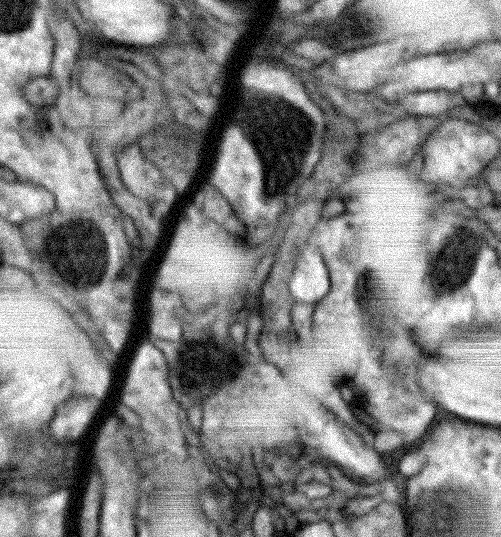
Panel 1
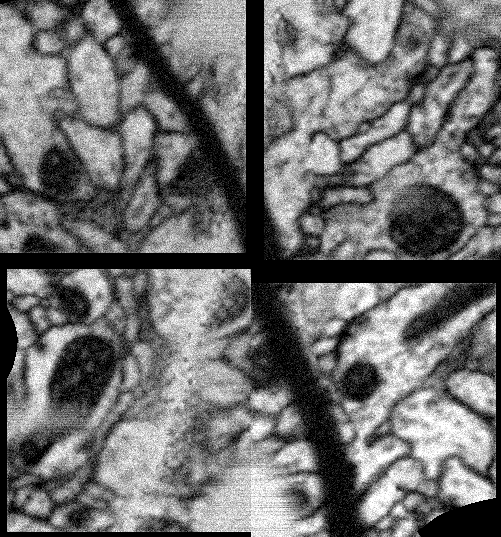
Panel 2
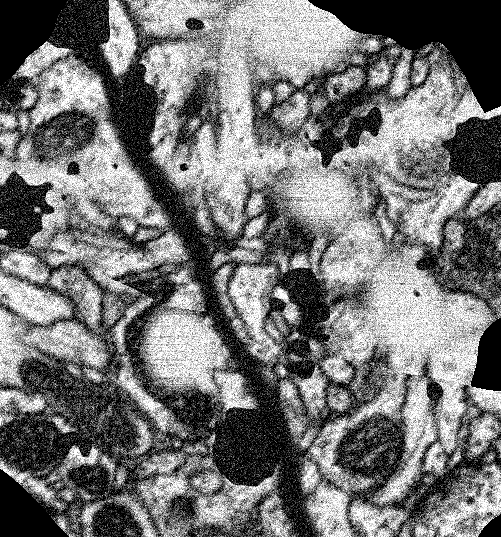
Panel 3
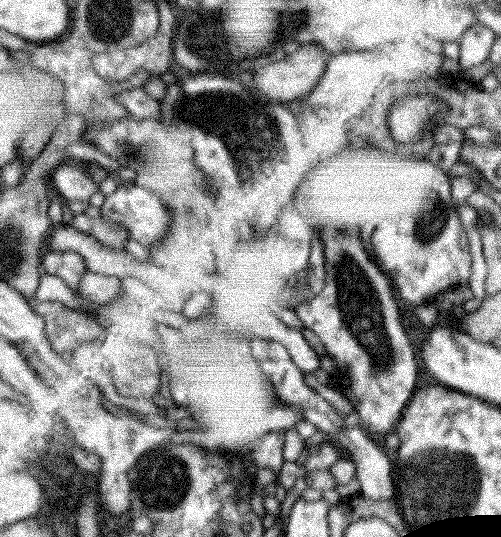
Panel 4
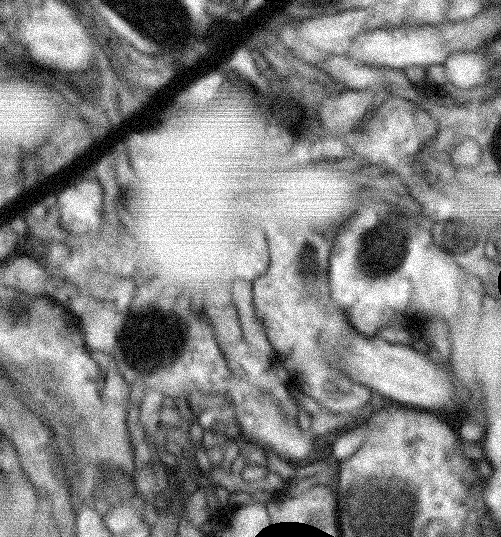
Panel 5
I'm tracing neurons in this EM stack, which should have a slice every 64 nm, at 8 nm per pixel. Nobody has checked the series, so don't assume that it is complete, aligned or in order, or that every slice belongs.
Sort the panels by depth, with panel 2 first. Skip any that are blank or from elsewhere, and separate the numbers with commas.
2, 5, 1, 3, 4

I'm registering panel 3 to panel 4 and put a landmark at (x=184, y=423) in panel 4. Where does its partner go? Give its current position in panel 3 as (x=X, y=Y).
(x=360, y=182)

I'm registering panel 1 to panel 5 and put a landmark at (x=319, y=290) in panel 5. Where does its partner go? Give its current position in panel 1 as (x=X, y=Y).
(x=383, y=314)

